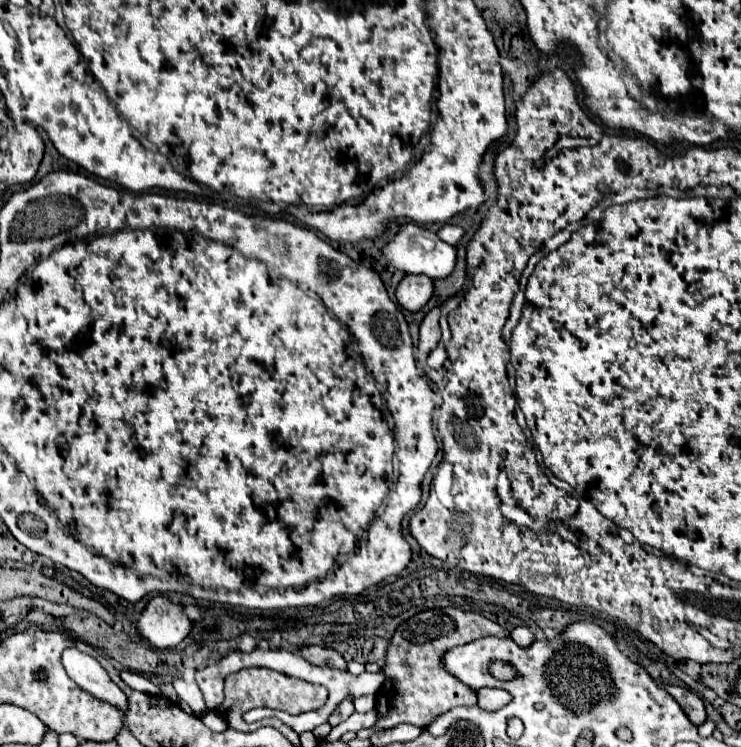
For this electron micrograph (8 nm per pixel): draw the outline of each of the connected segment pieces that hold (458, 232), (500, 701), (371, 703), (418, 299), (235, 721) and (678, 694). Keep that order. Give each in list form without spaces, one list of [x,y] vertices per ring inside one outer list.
[[[444,225],[440,231],[438,231],[440,239],[444,239],[448,245],[458,245],[460,239],[464,237],[464,229],[458,227],[458,225]]]
[[[480,689],[478,691],[478,707],[484,711],[498,711],[506,703],[510,703],[510,693],[502,689]]]
[[[362,695],[362,697],[354,699],[354,707],[356,707],[356,711],[366,713],[366,711],[376,707],[376,699],[374,699],[374,695]]]
[[[406,275],[396,289],[396,299],[404,309],[420,311],[428,303],[432,293],[434,293],[434,281],[430,277]]]
[[[242,669],[242,671],[230,673],[226,677],[224,701],[222,701],[220,709],[226,709],[224,711],[224,719],[226,719],[228,727],[232,727],[236,731],[256,731],[256,729],[266,727],[266,725],[272,727],[272,721],[246,723],[242,719],[242,713],[246,713],[248,709],[270,707],[270,709],[286,711],[290,715],[300,715],[300,713],[306,713],[306,711],[320,709],[324,705],[326,697],[328,697],[328,691],[324,687],[320,687],[320,685],[312,685],[308,681],[302,681],[302,679],[296,679],[296,677],[288,677],[288,675],[278,673],[278,671],[270,671],[270,669],[262,669],[262,671],[258,671],[258,669]]]
[[[666,685],[664,689],[678,701],[678,705],[682,705],[682,711],[686,713],[686,717],[694,725],[702,725],[706,721],[704,703],[702,703],[702,699],[694,691],[684,689],[684,687],[676,687],[676,685]]]

